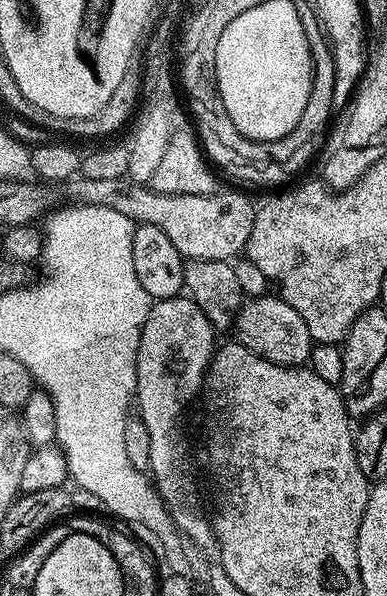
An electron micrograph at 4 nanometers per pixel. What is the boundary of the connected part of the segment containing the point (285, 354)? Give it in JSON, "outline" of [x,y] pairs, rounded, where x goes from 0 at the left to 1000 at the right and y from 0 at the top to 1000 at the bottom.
{"outline":[[[682,497],[646,502],[618,522],[602,549],[605,565],[618,576],[672,594],[685,604],[729,614],[783,614],[804,599],[806,570],[798,550],[788,550],[788,537],[767,530],[767,522],[747,517],[747,510],[726,497]]]}

